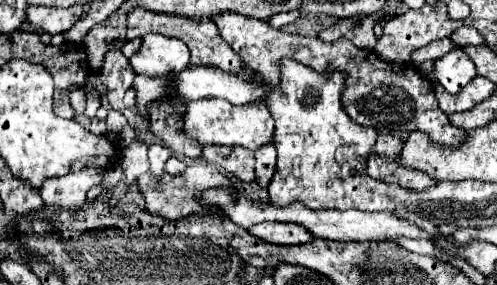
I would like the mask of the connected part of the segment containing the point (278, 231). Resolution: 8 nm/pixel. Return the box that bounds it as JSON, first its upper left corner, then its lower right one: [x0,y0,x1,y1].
[249,221,314,245]

